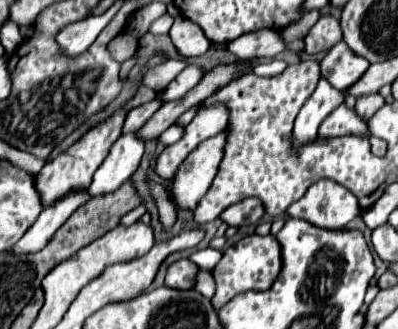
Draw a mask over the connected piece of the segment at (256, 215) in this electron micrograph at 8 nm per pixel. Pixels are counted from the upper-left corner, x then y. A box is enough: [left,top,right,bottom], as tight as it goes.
[222,198,266,226]

